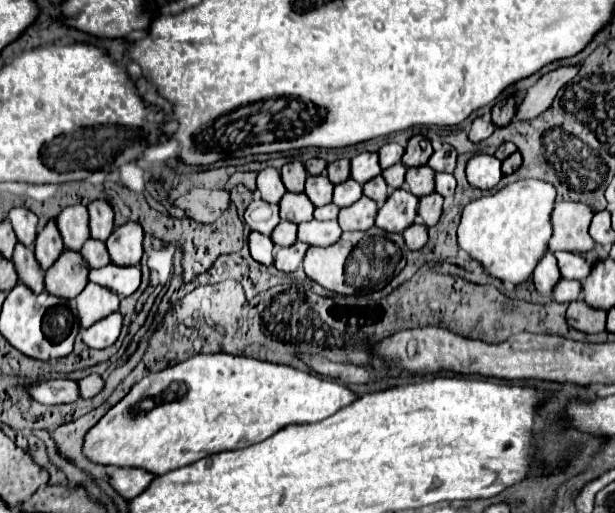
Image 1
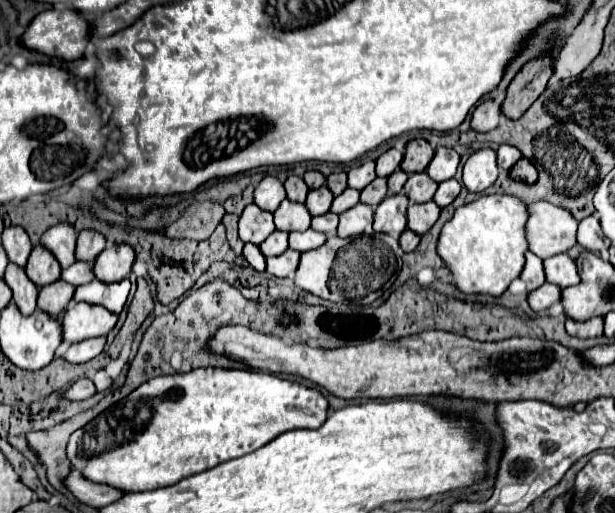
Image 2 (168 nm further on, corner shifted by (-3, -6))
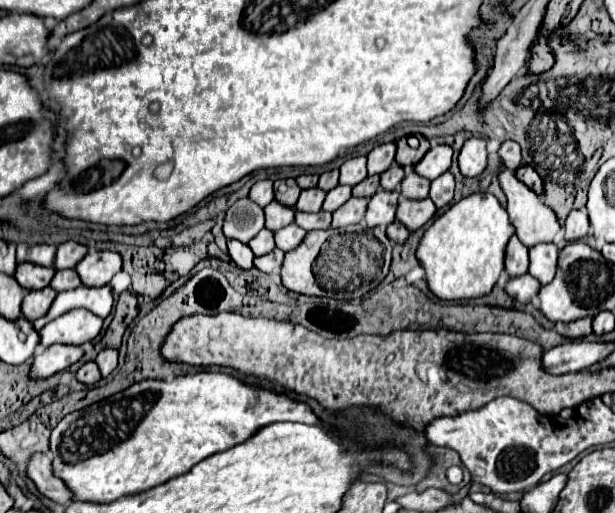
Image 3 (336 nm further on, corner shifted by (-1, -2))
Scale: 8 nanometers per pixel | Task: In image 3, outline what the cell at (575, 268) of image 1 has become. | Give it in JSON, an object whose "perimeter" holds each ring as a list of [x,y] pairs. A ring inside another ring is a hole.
{"perimeter":[[[539,243],[529,249],[529,257],[531,257],[529,273],[535,279],[539,279],[543,285],[551,283],[557,271],[557,259],[559,259],[557,247],[553,243]]]}

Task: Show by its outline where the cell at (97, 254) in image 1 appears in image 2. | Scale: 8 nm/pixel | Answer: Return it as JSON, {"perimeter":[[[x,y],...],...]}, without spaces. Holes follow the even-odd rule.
{"perimeter":[[[73,263],[71,267],[67,267],[67,269],[61,273],[61,279],[63,279],[65,283],[73,285],[73,287],[91,283],[91,281],[93,281],[91,263]]]}

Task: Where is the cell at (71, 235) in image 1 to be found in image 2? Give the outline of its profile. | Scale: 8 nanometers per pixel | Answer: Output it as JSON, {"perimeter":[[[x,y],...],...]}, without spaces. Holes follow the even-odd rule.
{"perimeter":[[[59,223],[43,233],[39,245],[43,245],[47,251],[51,251],[53,257],[59,261],[59,265],[65,269],[75,261],[73,259],[75,239],[77,239],[77,231],[67,223]]]}

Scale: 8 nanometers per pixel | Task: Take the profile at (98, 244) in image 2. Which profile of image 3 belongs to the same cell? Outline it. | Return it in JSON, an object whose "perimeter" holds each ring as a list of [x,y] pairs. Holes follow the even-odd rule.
{"perimeter":[[[65,241],[57,249],[55,257],[55,267],[57,269],[71,269],[75,267],[83,257],[87,255],[87,247],[77,243],[77,241]]]}

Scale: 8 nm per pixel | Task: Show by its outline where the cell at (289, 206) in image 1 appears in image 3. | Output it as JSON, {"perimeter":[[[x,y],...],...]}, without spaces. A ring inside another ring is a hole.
{"perimeter":[[[271,201],[265,207],[265,227],[271,231],[279,231],[295,221],[295,209],[283,207],[279,201]]]}

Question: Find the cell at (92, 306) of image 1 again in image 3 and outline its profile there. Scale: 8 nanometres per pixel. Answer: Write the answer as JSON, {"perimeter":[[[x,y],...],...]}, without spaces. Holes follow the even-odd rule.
{"perimeter":[[[75,309],[69,311],[67,315],[61,315],[59,319],[47,323],[39,335],[41,335],[41,345],[49,347],[53,343],[71,343],[71,345],[81,345],[87,341],[93,341],[103,327],[103,319],[99,319],[91,311]]]}

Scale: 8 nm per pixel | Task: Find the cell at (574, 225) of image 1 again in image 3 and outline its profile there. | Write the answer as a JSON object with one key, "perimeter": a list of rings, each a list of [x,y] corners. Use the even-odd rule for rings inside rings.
{"perimeter":[[[503,167],[501,187],[507,195],[507,213],[515,225],[515,235],[525,247],[535,247],[539,243],[551,243],[553,237],[563,229],[555,211],[547,207],[541,197],[529,191],[509,169]]]}

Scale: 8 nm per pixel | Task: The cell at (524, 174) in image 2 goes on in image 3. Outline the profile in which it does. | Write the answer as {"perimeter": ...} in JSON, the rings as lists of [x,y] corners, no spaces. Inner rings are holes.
{"perimeter":[[[529,165],[519,167],[519,171],[517,171],[515,175],[517,175],[517,179],[519,179],[521,183],[525,183],[525,185],[527,185],[531,191],[535,191],[537,195],[543,193],[543,181],[541,181],[541,177],[539,177]]]}

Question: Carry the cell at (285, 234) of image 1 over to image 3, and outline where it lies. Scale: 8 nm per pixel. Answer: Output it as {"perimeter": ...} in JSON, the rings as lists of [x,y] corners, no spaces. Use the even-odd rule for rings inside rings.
{"perimeter":[[[263,229],[259,231],[251,241],[249,241],[249,247],[253,249],[253,253],[259,257],[259,255],[267,255],[275,249],[275,239],[273,239],[273,233],[269,229]]]}

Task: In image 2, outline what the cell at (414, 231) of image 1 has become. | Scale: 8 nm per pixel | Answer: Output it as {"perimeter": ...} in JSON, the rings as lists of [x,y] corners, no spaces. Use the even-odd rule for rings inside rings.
{"perimeter":[[[405,229],[405,231],[401,233],[401,237],[399,237],[399,245],[401,245],[403,251],[411,253],[411,251],[415,251],[415,247],[419,245],[419,235],[413,233],[413,231],[409,231],[409,229]]]}

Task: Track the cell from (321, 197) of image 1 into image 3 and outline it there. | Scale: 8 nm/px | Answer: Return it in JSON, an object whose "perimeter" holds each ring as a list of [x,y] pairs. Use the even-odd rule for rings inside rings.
{"perimeter":[[[319,187],[305,189],[305,191],[301,191],[301,197],[299,197],[295,209],[297,209],[297,211],[315,213],[315,211],[321,209],[323,201],[325,201],[325,191],[323,191],[323,189],[319,189]]]}

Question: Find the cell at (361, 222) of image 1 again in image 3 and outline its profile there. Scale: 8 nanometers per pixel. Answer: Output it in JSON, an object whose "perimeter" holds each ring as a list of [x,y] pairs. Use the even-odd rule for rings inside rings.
{"perimeter":[[[351,197],[343,207],[339,207],[333,213],[333,227],[347,227],[347,225],[361,223],[361,219],[365,217],[365,211],[367,211],[367,199]]]}

